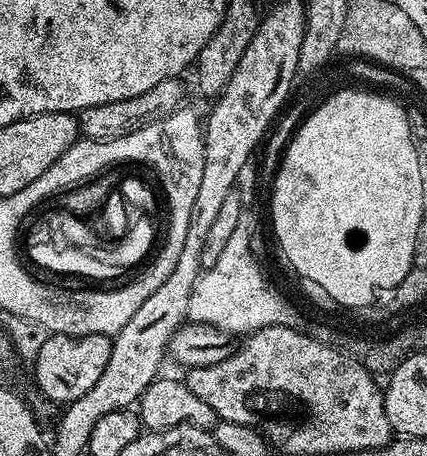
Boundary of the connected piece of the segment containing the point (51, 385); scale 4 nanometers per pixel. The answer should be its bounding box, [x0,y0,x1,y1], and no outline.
[35,334,112,404]

